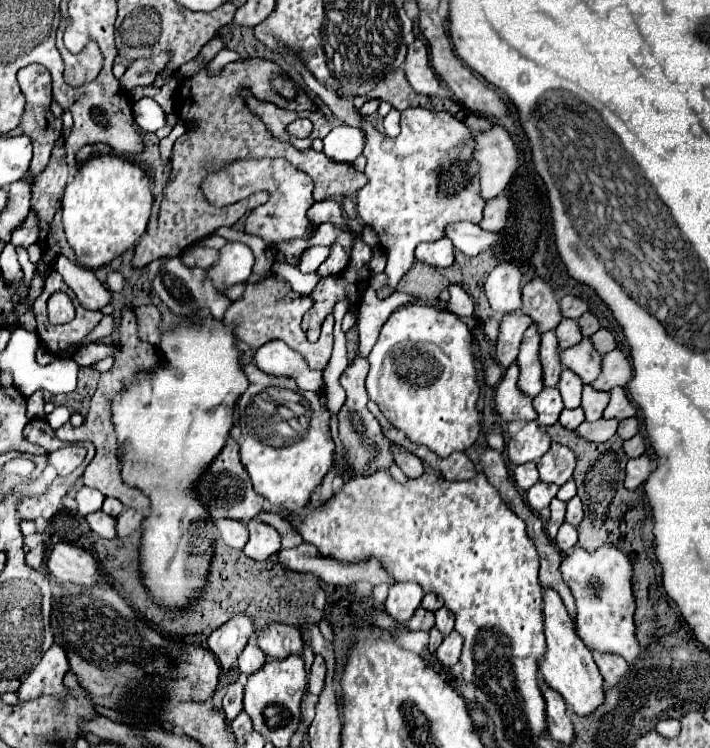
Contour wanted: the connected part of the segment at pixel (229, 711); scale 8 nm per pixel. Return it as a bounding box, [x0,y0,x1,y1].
[222,682,242,722]

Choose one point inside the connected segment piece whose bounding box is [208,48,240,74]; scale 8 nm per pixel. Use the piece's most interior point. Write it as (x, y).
(225, 56)

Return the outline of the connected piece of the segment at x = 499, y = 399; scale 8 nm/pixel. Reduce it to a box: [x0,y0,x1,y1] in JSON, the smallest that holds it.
[496,362,538,422]

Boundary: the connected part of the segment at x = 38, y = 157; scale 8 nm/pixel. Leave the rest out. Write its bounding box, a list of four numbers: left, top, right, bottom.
[8,64,62,174]

